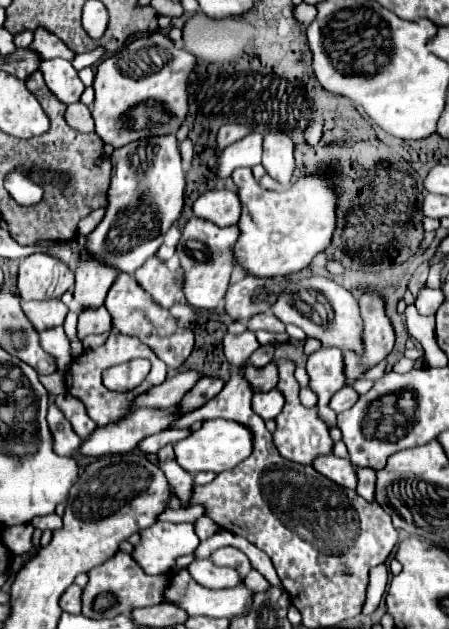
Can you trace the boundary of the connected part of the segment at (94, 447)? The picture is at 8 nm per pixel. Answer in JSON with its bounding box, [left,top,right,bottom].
[80,406,180,456]

